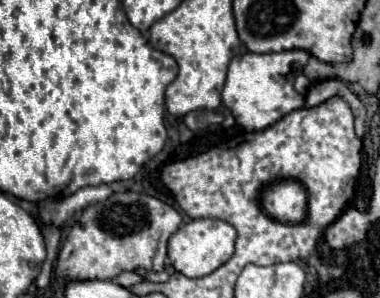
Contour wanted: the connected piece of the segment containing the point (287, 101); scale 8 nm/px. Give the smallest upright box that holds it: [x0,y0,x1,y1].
[222,49,310,131]

